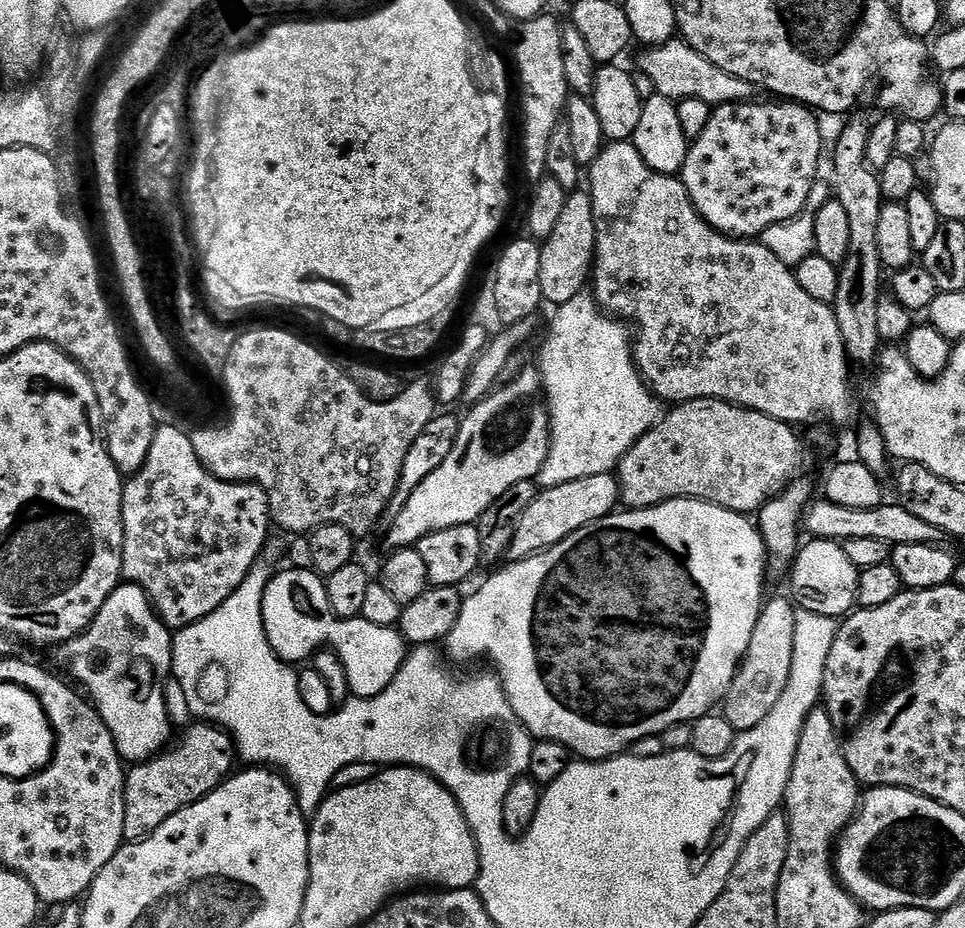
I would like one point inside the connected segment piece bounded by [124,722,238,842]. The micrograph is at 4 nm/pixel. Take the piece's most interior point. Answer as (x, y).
(192, 766)

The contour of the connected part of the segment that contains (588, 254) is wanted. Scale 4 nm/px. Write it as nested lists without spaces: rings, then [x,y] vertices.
[[[576,190],[573,191],[566,202],[566,207],[564,210],[562,210],[562,215],[560,218],[558,218],[558,225],[554,228],[554,233],[551,234],[547,240],[543,241],[543,244],[541,245],[541,270],[540,270],[540,282],[542,282],[542,292],[545,301],[550,304],[552,303],[552,306],[559,306],[562,304],[565,304],[566,302],[570,302],[570,299],[576,298],[580,296],[587,288],[585,288],[587,282],[589,285],[591,274],[594,270],[595,265],[595,254],[596,254],[596,244],[597,244],[597,226],[596,226],[596,219],[594,218],[594,212],[593,212],[593,200],[591,198],[591,195],[584,190]]]

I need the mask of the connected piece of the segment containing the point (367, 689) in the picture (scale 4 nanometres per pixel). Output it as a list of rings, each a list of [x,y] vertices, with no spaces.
[[[288,566],[272,577],[264,592],[264,627],[268,629],[270,646],[289,665],[307,661],[325,646],[336,652],[346,666],[348,686],[356,698],[386,691],[410,651],[396,628],[374,626],[374,622],[366,622],[363,616],[338,620],[330,606],[325,577],[312,568]]]

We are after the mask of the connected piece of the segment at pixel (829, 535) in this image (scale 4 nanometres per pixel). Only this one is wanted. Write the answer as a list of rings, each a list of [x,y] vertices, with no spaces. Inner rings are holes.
[[[820,498],[809,504],[804,514],[802,528],[809,537],[841,542],[850,538],[882,538],[882,542],[895,546],[897,544],[938,544],[942,540],[942,533],[938,530],[938,526],[930,526],[930,522],[924,522],[917,515],[910,514],[910,510],[906,510],[899,502],[893,502],[893,504],[885,502],[870,510],[850,510],[850,506],[838,506],[826,498]]]

